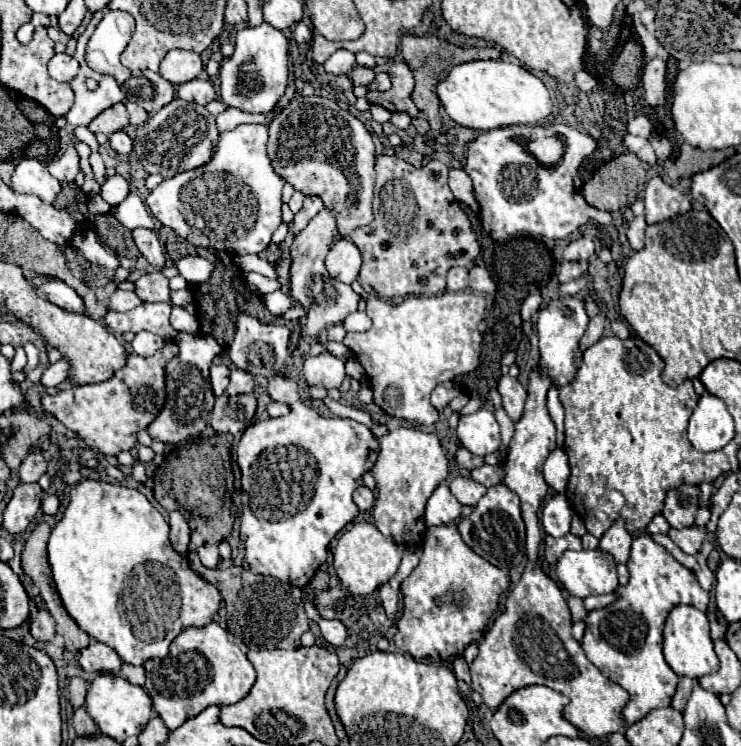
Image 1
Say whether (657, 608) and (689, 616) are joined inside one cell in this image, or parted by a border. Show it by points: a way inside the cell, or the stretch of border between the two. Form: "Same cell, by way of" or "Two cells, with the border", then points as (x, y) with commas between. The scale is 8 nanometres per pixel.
Two cells, with the border (680, 678), (669, 667), (663, 655), (662, 634), (665, 621), (669, 613), (677, 605), (692, 605), (701, 611), (707, 612)

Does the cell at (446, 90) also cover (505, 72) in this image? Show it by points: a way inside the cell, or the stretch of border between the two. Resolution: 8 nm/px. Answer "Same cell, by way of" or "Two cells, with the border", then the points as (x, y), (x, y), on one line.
Same cell, by way of (446, 92)

